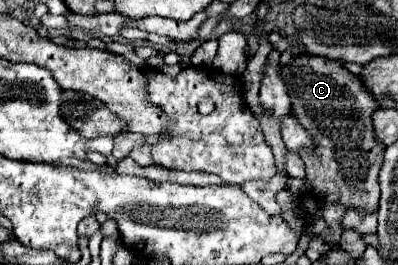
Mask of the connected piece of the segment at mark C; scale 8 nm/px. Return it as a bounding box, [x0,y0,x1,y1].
[280,54,382,212]

